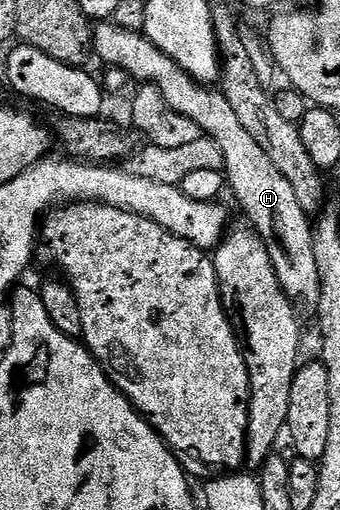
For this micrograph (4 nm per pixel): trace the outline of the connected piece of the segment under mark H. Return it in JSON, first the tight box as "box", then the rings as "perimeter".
{"box":[93,21,321,316],"perimeter":[[[99,21],[94,24],[93,51],[94,54],[95,51],[99,54],[101,62],[108,63],[106,65],[108,68],[123,71],[132,80],[139,79],[140,84],[152,83],[154,87],[161,89],[165,101],[169,101],[172,109],[189,117],[198,125],[200,132],[211,138],[221,149],[226,186],[235,194],[235,199],[243,206],[244,213],[251,218],[250,226],[267,244],[267,252],[271,255],[275,272],[281,281],[281,289],[289,297],[291,304],[304,316],[306,316],[305,314],[314,316],[319,309],[321,281],[317,277],[317,261],[313,261],[313,241],[311,240],[313,223],[312,220],[307,220],[310,219],[309,212],[303,208],[301,201],[297,201],[297,193],[293,193],[293,185],[289,185],[289,181],[285,181],[285,177],[281,177],[281,169],[277,169],[277,165],[273,165],[273,161],[269,159],[269,153],[265,153],[265,149],[261,149],[261,145],[253,139],[253,133],[249,133],[249,129],[245,129],[245,125],[241,125],[240,118],[233,111],[233,105],[223,95],[222,90],[211,85],[197,83],[192,75],[185,73],[185,69],[181,69],[181,65],[177,65],[177,61],[173,61],[173,57],[169,57],[159,49],[151,39],[143,34],[142,30],[130,31],[116,21]]]}

